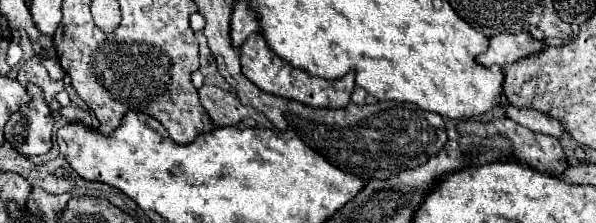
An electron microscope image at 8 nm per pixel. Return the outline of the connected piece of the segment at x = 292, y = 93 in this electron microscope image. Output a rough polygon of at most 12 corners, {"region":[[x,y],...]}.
{"region":[[260,32],[240,46],[242,74],[314,108],[350,104],[354,74],[310,76],[272,54]]}

